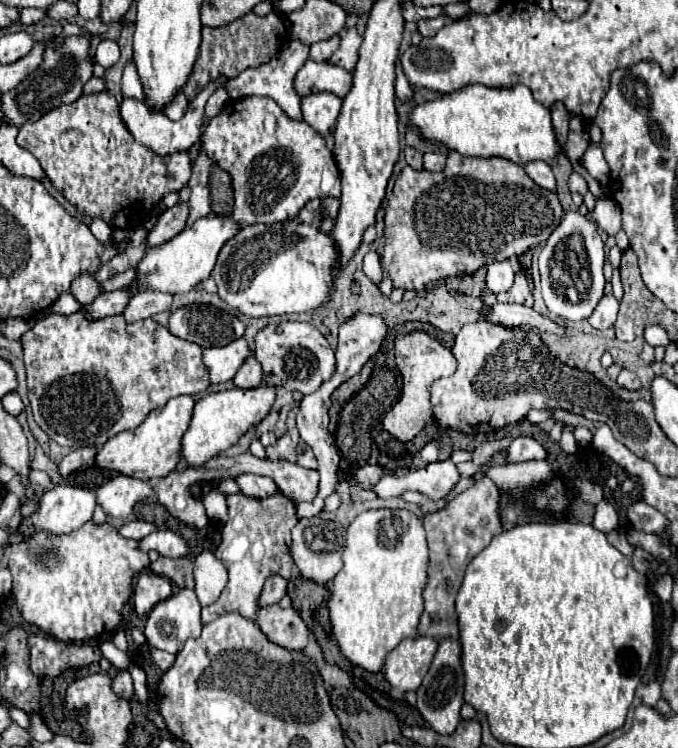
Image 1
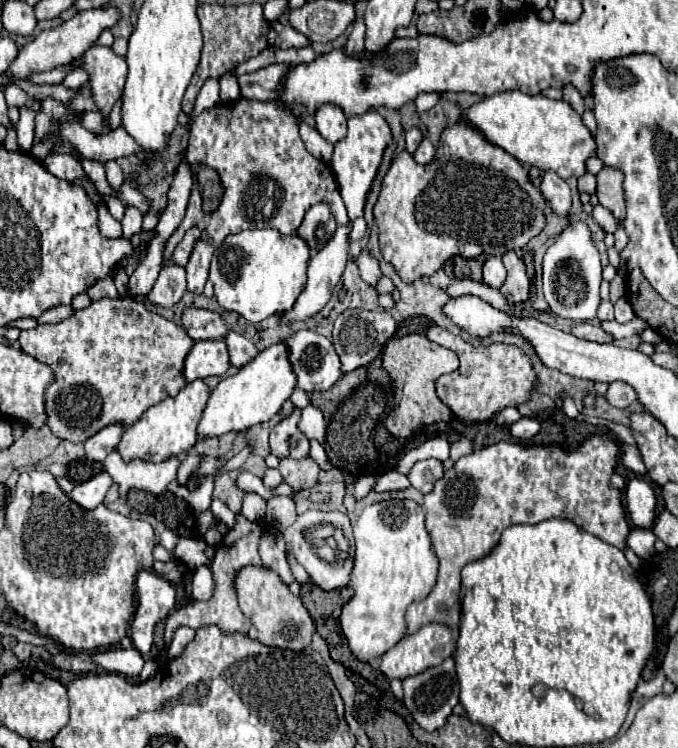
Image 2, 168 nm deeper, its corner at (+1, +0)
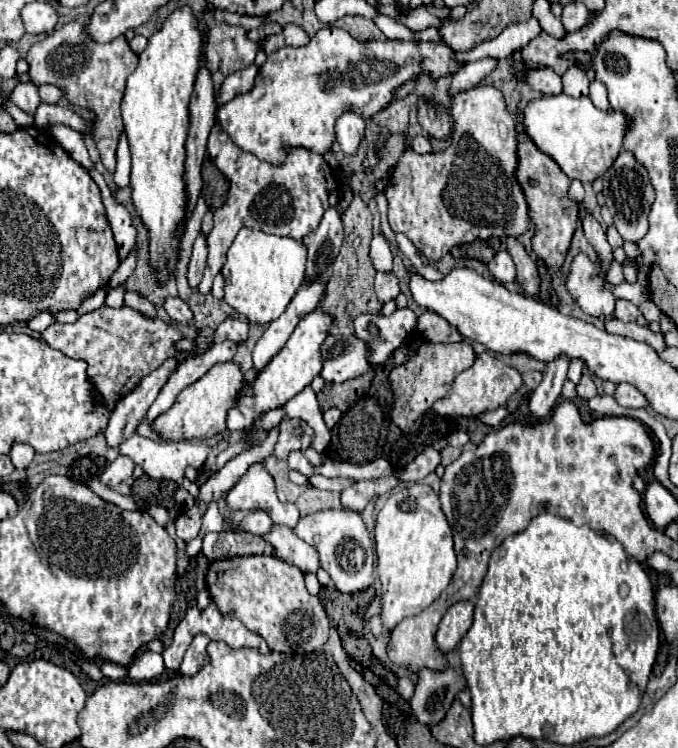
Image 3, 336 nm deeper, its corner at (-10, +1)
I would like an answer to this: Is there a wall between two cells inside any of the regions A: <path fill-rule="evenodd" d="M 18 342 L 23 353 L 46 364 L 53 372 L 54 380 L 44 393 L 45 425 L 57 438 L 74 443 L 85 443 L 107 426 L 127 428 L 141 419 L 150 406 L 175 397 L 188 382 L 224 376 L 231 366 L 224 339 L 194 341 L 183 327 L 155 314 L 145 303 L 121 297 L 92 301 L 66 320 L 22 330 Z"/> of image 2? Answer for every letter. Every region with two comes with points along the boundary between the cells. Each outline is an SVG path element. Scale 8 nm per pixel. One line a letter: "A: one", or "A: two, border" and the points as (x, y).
A: two, border (195, 341), (184, 360), (183, 375), (187, 382)

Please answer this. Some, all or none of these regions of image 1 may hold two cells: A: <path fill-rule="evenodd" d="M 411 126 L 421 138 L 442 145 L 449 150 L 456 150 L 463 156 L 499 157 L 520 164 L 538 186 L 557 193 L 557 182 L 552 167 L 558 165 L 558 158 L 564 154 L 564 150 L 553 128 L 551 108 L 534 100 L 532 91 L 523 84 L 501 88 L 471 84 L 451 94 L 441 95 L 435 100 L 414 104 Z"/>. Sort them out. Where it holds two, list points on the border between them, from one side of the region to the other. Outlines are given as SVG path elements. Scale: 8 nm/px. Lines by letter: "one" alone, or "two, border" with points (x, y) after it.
A: two, border (522, 166), (528, 161), (542, 160), (551, 167)

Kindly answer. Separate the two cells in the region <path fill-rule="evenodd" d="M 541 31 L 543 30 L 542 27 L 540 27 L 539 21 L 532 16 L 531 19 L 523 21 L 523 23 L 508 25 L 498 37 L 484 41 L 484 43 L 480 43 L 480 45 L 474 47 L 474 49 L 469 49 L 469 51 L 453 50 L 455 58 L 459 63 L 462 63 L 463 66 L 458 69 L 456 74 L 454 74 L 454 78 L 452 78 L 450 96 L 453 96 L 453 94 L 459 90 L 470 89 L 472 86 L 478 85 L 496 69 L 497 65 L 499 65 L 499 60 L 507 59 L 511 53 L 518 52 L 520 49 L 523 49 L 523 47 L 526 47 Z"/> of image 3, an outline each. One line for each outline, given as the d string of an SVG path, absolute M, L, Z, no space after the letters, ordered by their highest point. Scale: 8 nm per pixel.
M532 16L531 19L523 21L523 23L508 25L498 37L484 41L474 49L469 49L469 51L453 50L453 53L458 62L462 64L486 57L493 57L493 59L498 60L507 59L511 53L526 47L541 31L543 30L539 21Z
M493 57L463 64L452 78L450 96L459 90L470 89L472 86L478 85L496 69L497 65L499 65L499 60L493 59Z

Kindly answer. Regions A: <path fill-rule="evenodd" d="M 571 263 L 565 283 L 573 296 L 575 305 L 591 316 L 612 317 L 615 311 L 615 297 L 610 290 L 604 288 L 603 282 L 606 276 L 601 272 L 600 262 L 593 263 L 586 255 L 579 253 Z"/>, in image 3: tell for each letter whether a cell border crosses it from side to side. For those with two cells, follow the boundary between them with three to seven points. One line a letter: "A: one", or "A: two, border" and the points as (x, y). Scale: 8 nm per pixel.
A: one

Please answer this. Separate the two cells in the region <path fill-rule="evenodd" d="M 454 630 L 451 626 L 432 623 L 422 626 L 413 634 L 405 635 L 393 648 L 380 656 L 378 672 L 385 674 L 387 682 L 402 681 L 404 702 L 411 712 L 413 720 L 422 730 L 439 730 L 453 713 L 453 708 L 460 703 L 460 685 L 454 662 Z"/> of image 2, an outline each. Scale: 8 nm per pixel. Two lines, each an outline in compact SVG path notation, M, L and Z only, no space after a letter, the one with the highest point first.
M432 623L422 626L413 634L405 635L393 648L390 648L380 656L378 664L381 663L381 669L378 672L382 676L385 674L387 682L392 680L405 680L417 674L422 674L431 667L439 666L443 660L452 657L455 649L454 639L452 637L454 630L451 626Z
M453 656L443 660L439 666L425 670L422 674L405 678L402 680L402 686L404 690L402 701L411 712L415 723L427 732L442 728L453 713L453 708L460 703L460 685Z

